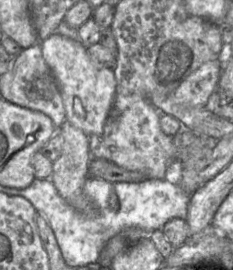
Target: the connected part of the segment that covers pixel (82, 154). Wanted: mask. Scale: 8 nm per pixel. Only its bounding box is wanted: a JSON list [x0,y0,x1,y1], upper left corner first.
[32,119,96,215]

